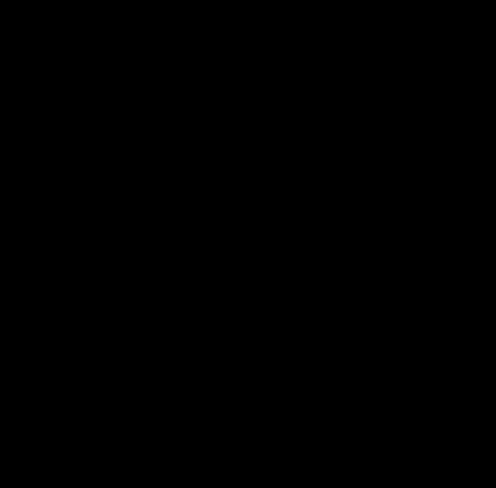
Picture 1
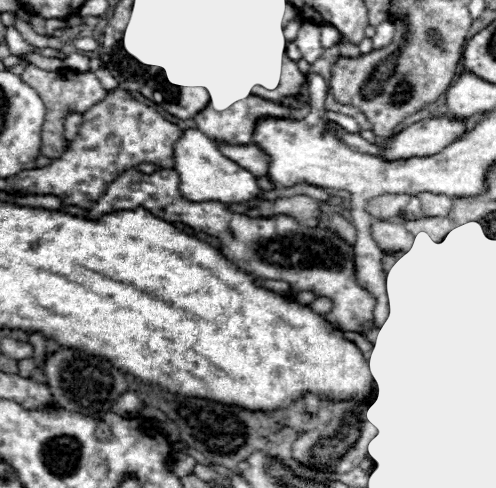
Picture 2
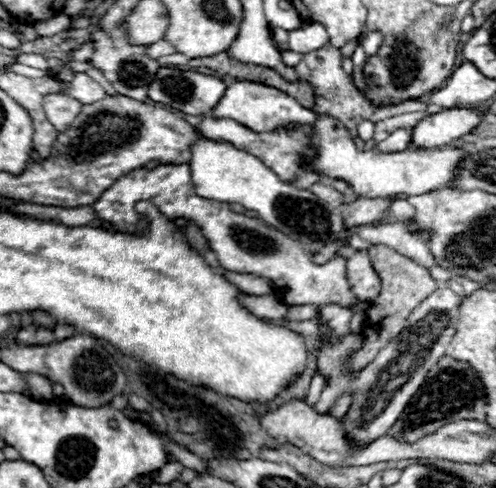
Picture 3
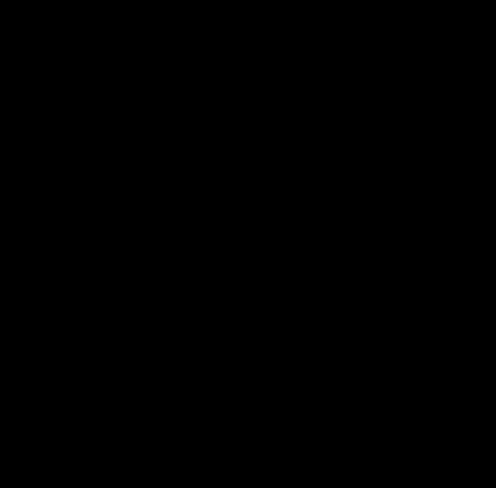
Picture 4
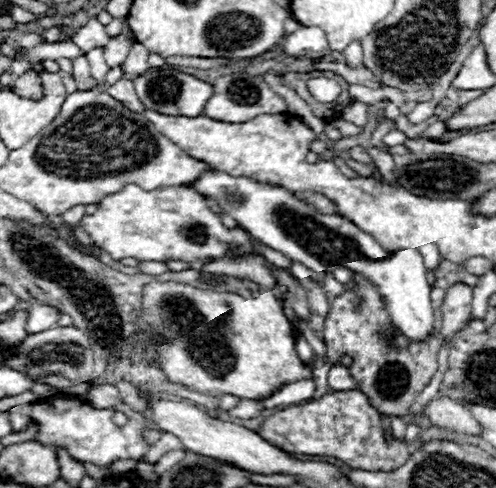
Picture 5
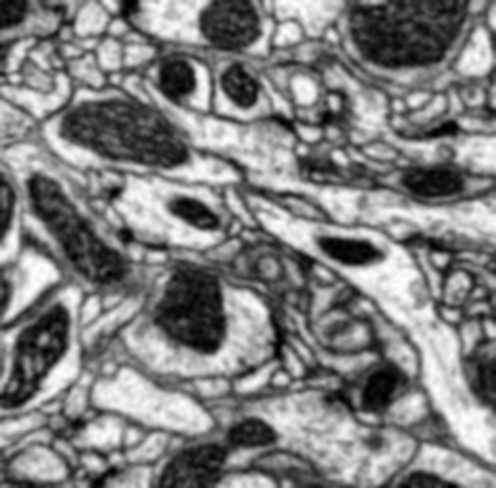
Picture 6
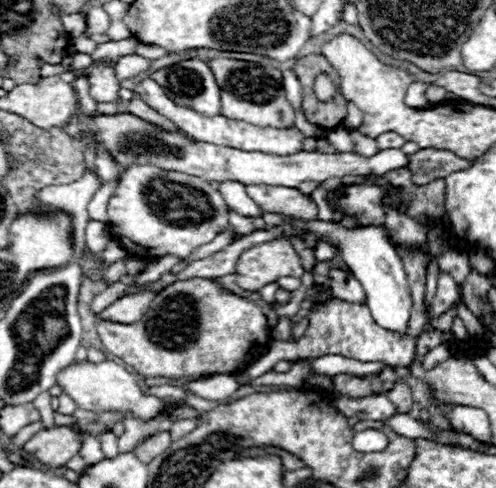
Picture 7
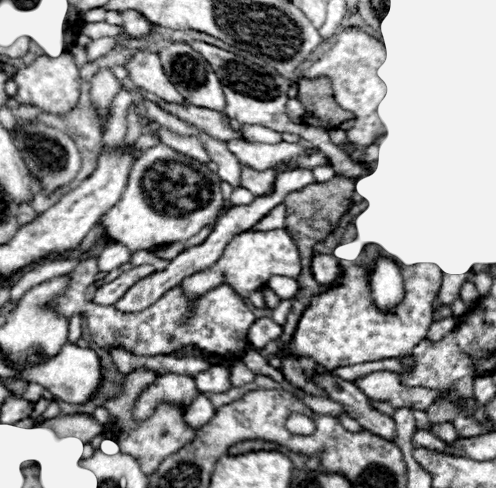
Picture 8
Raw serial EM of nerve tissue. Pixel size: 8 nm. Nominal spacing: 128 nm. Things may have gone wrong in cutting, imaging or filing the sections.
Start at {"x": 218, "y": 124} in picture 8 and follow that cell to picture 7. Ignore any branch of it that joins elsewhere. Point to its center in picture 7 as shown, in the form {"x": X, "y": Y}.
{"x": 138, "y": 107}

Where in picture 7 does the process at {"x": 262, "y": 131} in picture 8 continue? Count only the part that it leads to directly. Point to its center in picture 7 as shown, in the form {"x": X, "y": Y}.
{"x": 219, "y": 130}

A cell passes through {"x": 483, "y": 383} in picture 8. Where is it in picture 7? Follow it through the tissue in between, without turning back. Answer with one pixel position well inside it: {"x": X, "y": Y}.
{"x": 471, "y": 419}

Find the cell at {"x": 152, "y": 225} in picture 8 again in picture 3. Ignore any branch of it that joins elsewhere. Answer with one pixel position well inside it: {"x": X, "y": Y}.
{"x": 245, "y": 245}

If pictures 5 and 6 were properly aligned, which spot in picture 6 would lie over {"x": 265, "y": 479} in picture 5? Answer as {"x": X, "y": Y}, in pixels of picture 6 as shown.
{"x": 243, "y": 473}

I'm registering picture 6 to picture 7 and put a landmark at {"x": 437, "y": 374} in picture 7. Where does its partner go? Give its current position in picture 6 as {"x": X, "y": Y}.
{"x": 450, "y": 358}

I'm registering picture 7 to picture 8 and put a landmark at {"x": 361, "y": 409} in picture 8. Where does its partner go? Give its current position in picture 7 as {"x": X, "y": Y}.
{"x": 364, "y": 403}

